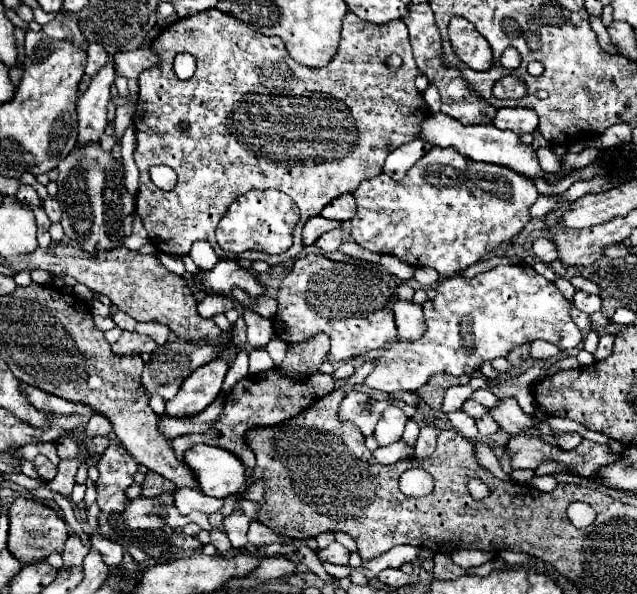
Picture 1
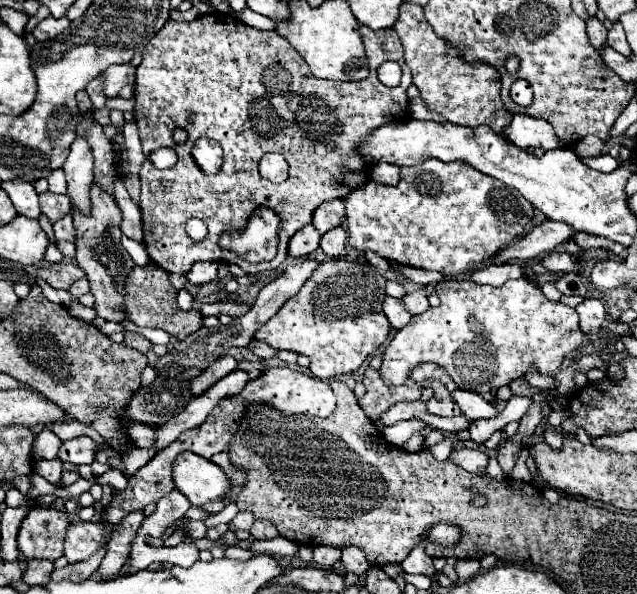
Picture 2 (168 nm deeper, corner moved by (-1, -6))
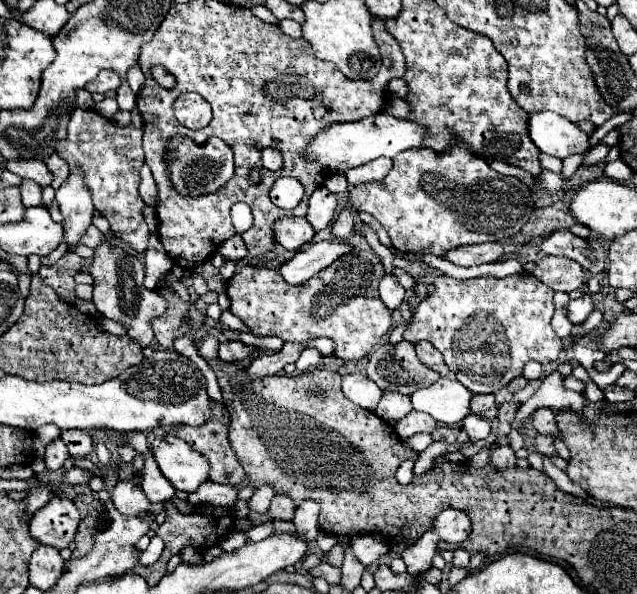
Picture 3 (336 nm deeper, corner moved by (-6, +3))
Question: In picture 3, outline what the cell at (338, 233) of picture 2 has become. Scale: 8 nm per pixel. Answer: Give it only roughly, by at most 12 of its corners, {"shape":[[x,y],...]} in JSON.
{"shape":[[343,209],[331,225],[339,241],[353,233],[353,213]]}

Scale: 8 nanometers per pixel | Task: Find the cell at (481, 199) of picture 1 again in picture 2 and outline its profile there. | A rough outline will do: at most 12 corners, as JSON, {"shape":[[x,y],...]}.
{"shape":[[466,162],[344,198],[350,246],[452,276],[534,214]]}

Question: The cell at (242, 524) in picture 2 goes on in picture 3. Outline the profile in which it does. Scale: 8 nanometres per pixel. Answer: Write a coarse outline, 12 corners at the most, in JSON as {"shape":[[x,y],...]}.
{"shape":[[263,485],[249,499],[249,511],[265,513],[275,497],[269,485]]}

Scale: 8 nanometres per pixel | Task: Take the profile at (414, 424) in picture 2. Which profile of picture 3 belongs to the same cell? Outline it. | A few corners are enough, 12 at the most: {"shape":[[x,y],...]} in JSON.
{"shape":[[439,377],[411,395],[413,409],[439,423],[461,423],[471,393]]}

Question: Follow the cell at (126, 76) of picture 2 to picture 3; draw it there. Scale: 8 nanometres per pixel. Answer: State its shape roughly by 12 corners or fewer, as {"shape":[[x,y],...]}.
{"shape":[[105,69],[95,81],[87,83],[89,93],[119,89],[119,73]]}

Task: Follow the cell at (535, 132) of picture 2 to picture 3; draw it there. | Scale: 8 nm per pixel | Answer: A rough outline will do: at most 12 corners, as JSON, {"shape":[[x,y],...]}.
{"shape":[[551,111],[529,115],[529,137],[557,159],[589,149],[589,135]]}

